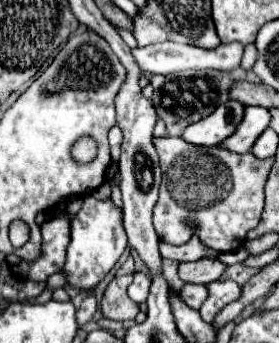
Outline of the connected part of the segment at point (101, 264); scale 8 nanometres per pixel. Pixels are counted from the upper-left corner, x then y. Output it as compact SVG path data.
M88 195L84 197L82 209L70 221L70 229L72 241L68 245L66 265L62 273L66 277L66 285L88 293L106 277L106 273L118 263L120 255L128 247L126 231L122 225L122 211L116 209L112 201L98 201L92 195Z

